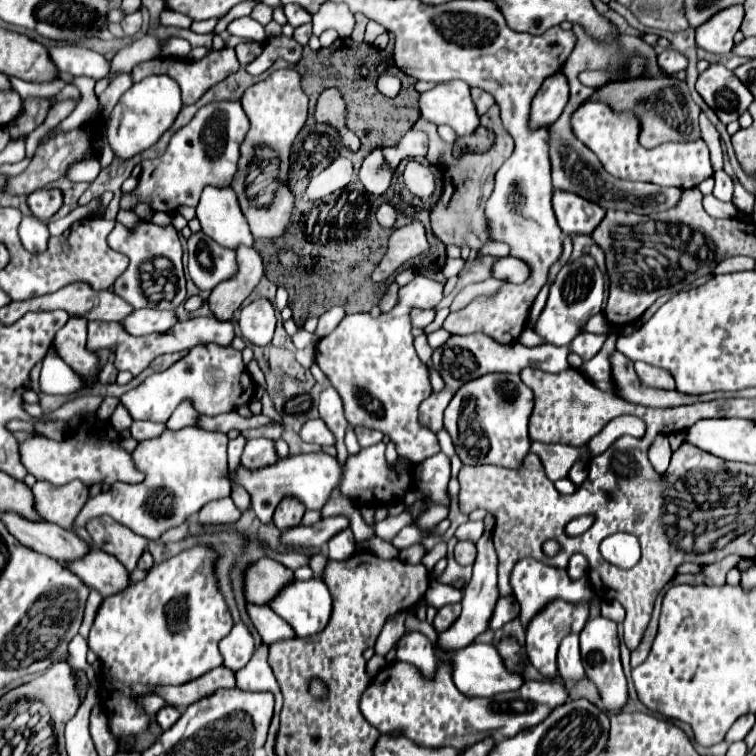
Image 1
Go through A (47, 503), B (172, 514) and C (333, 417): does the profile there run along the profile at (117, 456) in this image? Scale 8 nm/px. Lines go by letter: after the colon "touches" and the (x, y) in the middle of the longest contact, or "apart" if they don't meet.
A: touches (64, 484)
B: touches (138, 468)
C: apart

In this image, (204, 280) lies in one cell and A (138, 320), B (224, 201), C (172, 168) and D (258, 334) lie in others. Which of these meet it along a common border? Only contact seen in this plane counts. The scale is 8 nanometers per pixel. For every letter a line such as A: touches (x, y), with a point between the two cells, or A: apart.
A: apart
B: touches (217, 242)
C: apart
D: apart

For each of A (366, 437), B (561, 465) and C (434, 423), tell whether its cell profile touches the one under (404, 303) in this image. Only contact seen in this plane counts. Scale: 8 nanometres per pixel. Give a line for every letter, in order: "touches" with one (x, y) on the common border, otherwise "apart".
A: touches (371, 428)
B: apart
C: touches (418, 416)

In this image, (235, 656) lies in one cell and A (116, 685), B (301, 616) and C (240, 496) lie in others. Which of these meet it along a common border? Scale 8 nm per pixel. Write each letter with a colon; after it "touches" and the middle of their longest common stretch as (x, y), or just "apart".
A: touches (218, 646)
B: apart
C: apart

